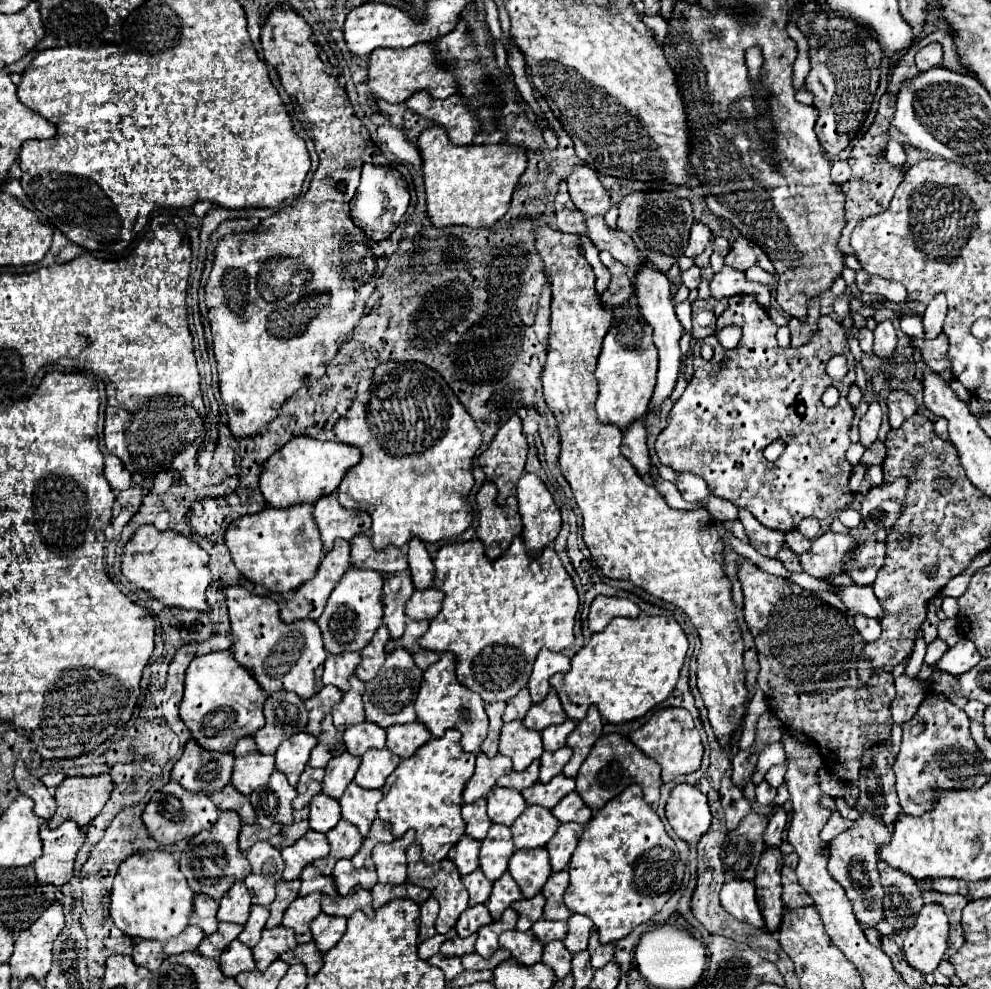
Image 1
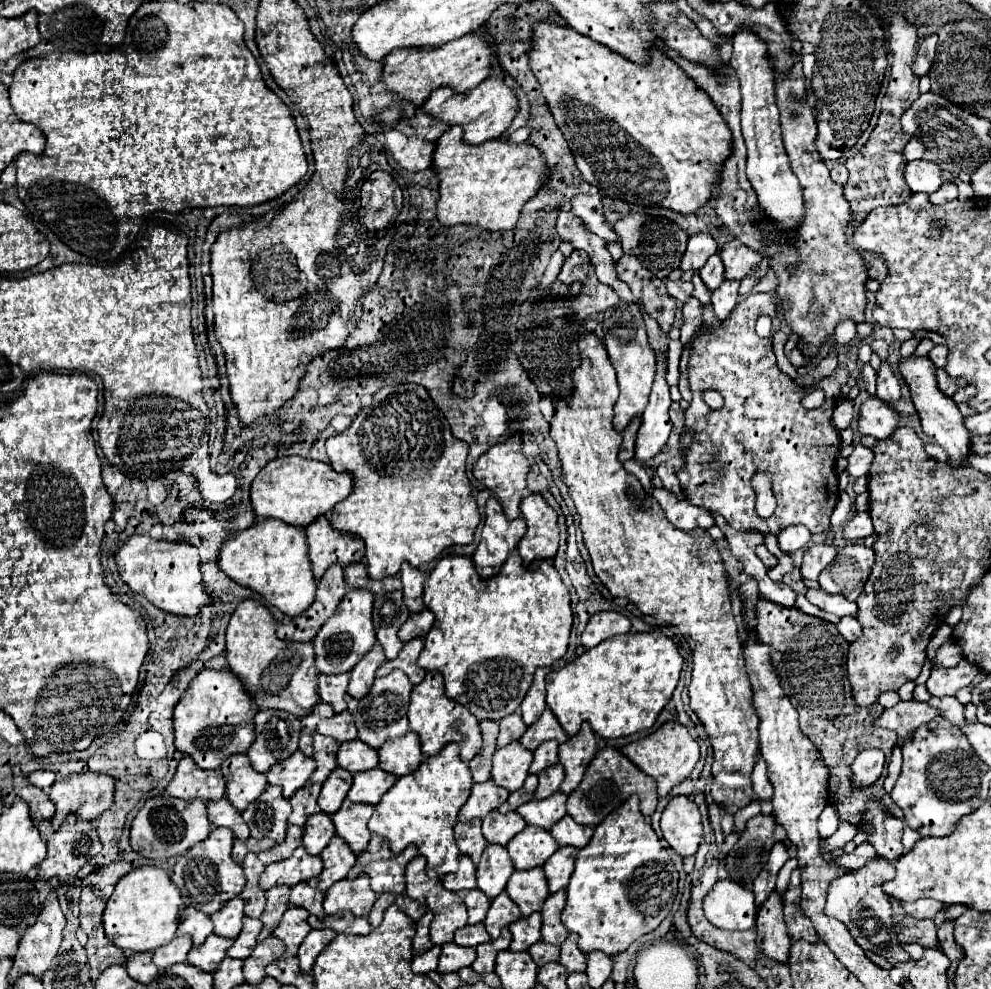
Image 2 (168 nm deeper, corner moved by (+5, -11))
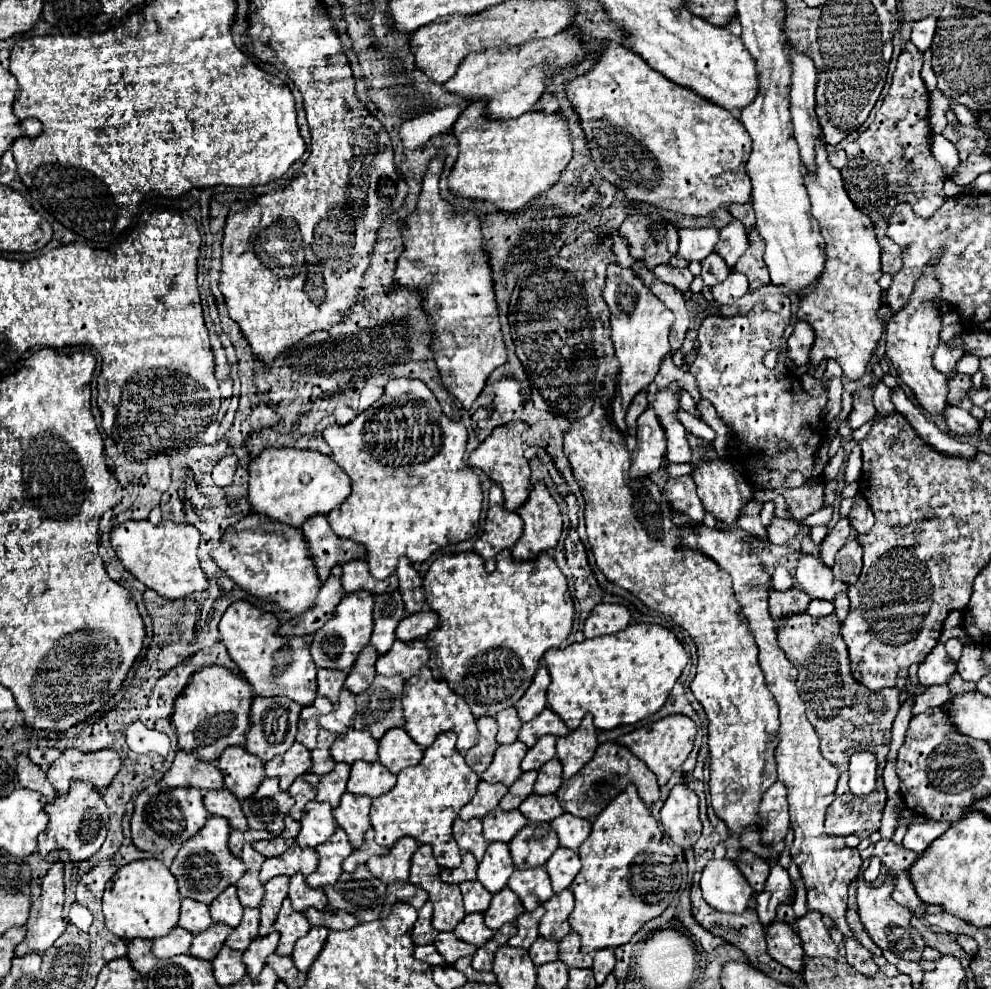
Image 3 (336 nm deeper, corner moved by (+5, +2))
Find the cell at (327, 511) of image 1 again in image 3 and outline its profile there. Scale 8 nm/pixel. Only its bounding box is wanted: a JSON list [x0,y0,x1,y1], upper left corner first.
[301,516,365,582]

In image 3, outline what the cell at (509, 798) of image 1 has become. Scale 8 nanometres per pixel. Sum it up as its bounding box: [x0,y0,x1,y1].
[483,808,529,844]

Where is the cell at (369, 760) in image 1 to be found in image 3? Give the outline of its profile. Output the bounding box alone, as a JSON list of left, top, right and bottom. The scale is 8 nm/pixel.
[347,762,397,798]

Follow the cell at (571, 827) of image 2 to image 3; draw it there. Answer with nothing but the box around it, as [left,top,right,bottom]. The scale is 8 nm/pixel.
[551,814,591,850]

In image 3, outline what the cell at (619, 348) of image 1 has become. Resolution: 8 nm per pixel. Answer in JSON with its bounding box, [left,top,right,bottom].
[603,264,673,410]

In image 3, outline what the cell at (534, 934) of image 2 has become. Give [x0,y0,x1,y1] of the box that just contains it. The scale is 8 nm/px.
[507,906,543,950]

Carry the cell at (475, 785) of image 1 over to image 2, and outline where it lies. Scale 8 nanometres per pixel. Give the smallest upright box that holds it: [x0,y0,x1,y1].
[459,779,509,821]

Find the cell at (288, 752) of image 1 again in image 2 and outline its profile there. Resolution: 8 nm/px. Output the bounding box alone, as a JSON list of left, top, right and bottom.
[267,751,315,799]

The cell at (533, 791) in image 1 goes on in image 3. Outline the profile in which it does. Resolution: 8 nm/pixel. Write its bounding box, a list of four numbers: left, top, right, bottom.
[519,794,563,822]

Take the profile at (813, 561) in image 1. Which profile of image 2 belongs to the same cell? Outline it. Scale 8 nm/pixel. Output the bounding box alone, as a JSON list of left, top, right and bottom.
[801,543,837,581]

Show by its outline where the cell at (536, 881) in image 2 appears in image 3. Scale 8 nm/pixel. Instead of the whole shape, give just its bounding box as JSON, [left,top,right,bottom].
[507,868,555,912]

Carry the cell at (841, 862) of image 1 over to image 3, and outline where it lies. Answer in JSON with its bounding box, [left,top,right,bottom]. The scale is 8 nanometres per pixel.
[857,874,925,962]

